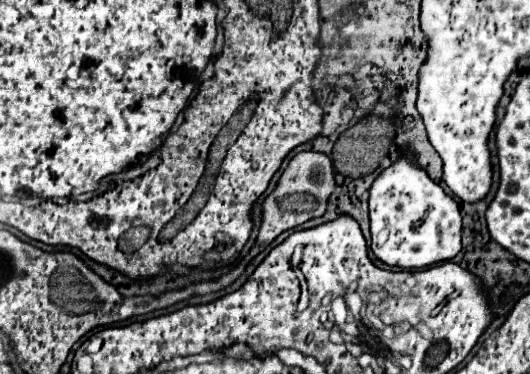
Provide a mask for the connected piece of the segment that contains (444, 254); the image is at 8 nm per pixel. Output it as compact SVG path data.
M402 148L396 160L382 170L370 186L370 232L372 252L388 266L424 268L454 258L460 250L460 206L418 166L418 156Z

